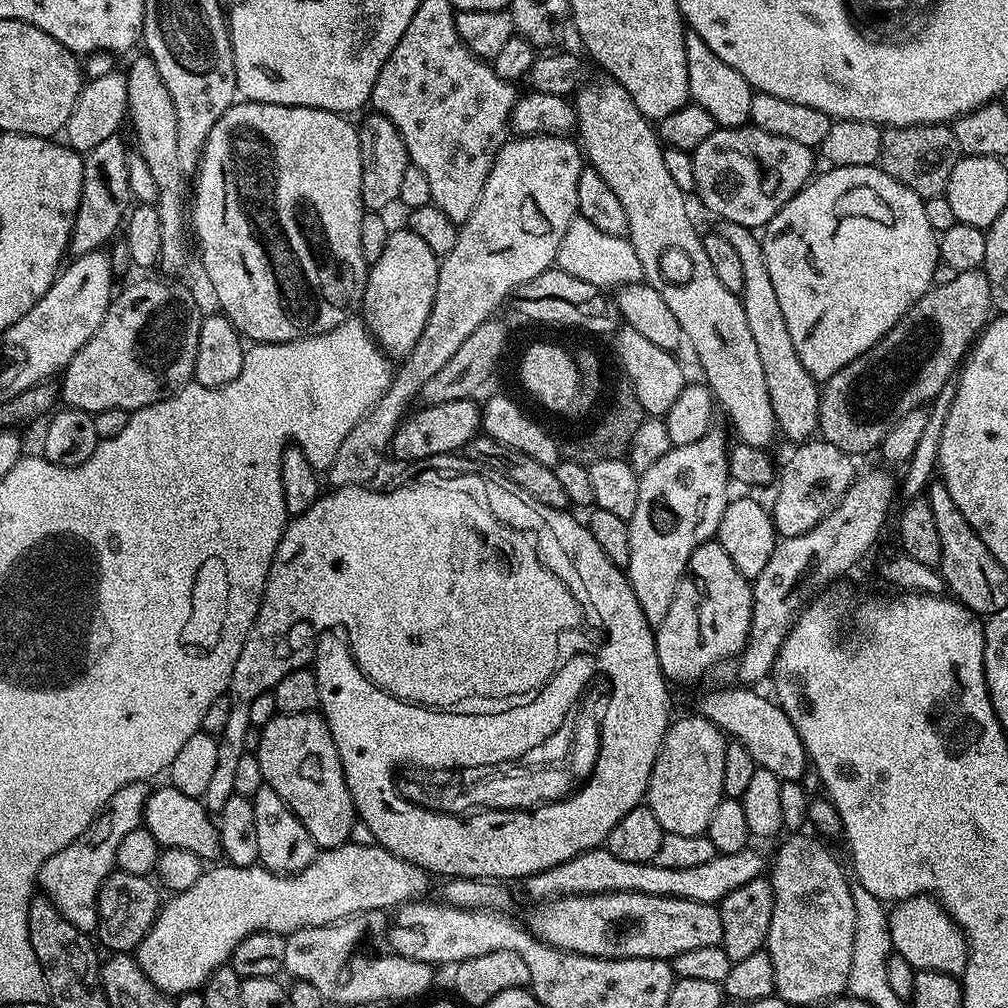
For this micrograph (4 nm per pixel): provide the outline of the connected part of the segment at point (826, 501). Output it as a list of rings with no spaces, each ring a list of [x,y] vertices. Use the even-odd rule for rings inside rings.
[[[812,438],[797,448],[800,449],[785,462],[784,469],[779,469],[776,501],[770,504],[772,525],[781,537],[801,536],[818,526],[823,516],[836,509],[858,475],[858,468],[852,465],[853,457],[828,440]]]

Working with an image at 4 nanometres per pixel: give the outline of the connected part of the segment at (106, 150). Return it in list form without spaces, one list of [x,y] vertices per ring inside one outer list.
[[[117,134],[106,138],[106,142],[94,146],[94,150],[83,153],[82,198],[78,214],[74,218],[72,237],[68,243],[68,252],[73,257],[101,251],[121,231],[125,223],[132,191],[128,169],[130,148],[124,145],[122,137],[123,135]]]

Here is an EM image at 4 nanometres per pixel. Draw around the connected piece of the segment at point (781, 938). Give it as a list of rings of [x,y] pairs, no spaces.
[[[792,834],[776,854],[776,865],[771,865],[772,917],[766,950],[774,962],[775,995],[785,1005],[820,1004],[843,997],[850,971],[854,945],[854,903],[849,877],[844,877],[840,864],[819,844],[815,835]]]

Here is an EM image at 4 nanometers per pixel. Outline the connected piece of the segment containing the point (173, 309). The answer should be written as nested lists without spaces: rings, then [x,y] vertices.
[[[159,279],[136,280],[129,288],[124,288],[121,292],[119,289],[115,293],[112,303],[108,305],[107,314],[102,318],[102,326],[94,330],[90,342],[86,342],[86,346],[74,354],[62,373],[64,381],[59,381],[58,392],[67,407],[93,414],[115,408],[145,408],[171,396],[193,379],[202,311],[196,305],[191,290],[180,284],[184,282]]]

